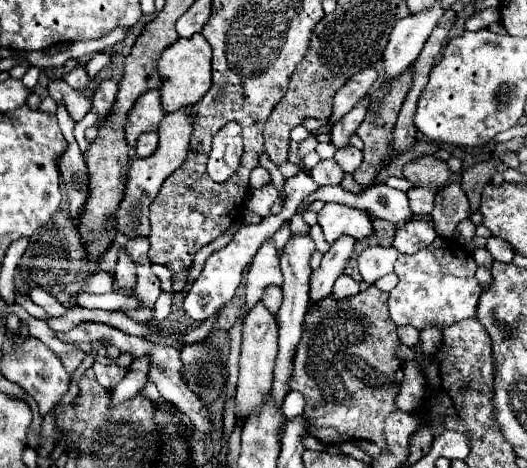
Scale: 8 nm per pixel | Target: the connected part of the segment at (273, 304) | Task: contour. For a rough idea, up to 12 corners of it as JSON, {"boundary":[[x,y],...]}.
{"boundary":[[282,288],[265,290],[261,300],[271,312],[277,312],[283,300]]}

